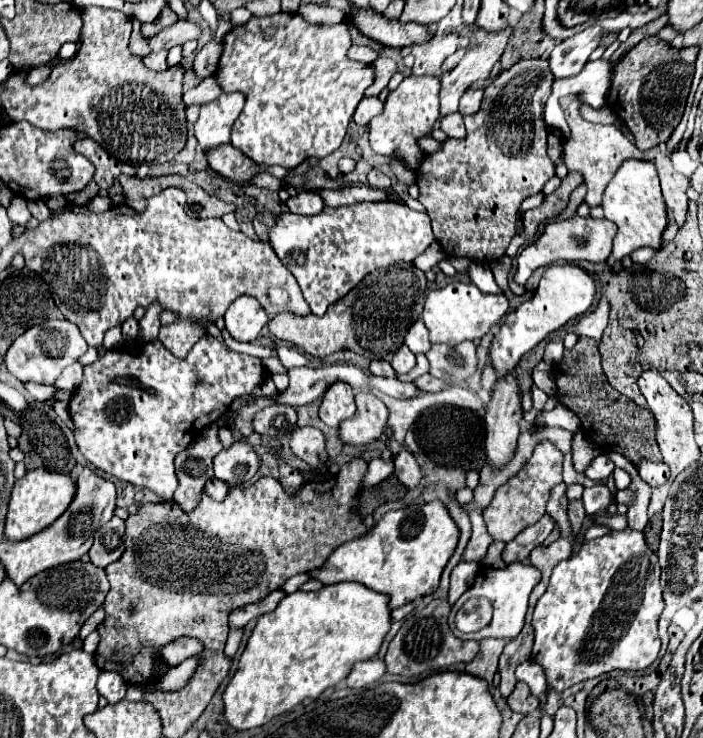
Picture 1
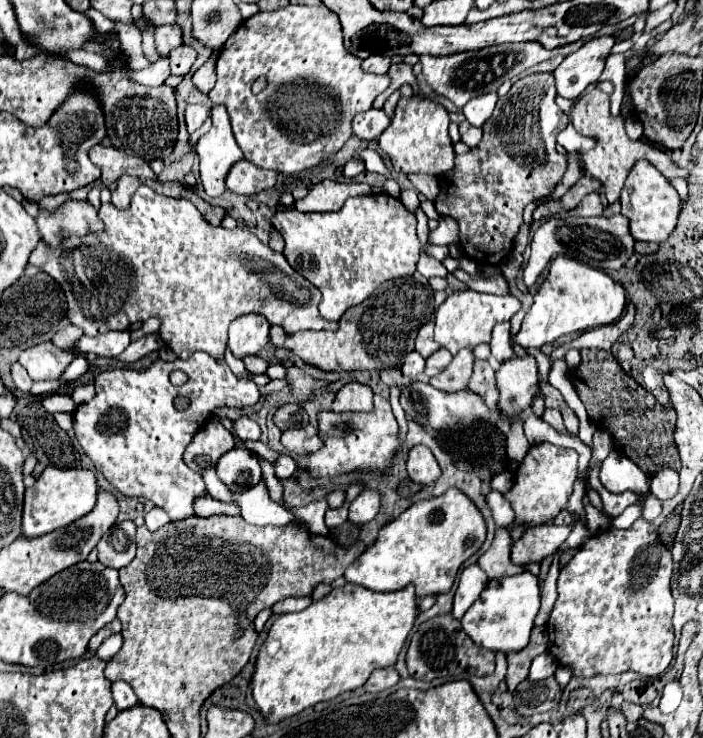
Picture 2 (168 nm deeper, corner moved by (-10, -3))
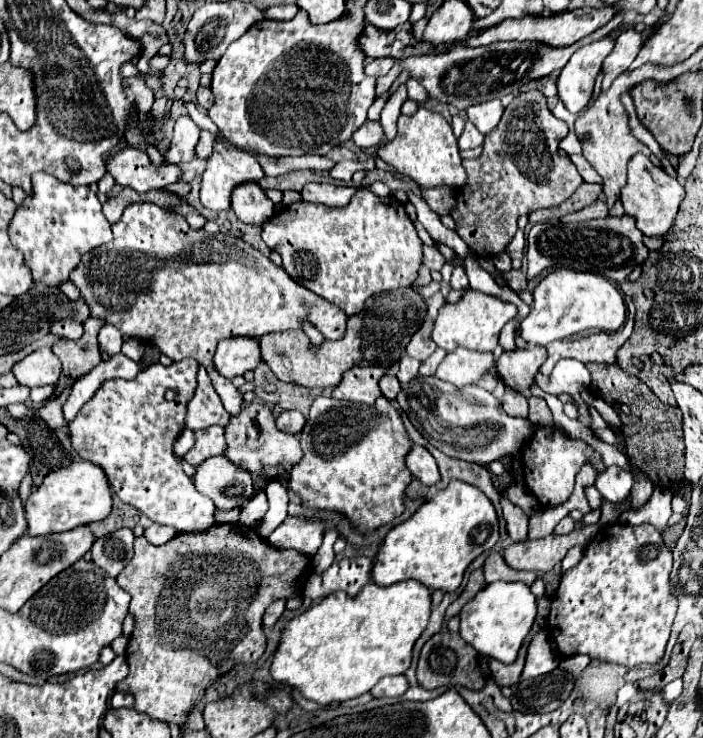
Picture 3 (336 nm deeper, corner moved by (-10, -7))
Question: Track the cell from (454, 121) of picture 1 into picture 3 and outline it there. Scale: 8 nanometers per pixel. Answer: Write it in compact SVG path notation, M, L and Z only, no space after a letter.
M467 121L465 129L463 129L461 137L459 137L459 149L473 149L473 147L479 147L479 145L483 145L483 133L479 133L471 125L471 121Z

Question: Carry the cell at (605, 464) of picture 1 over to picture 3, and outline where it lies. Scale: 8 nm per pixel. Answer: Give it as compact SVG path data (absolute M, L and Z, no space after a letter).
M607 467L603 473L597 475L595 481L595 487L603 495L603 499L613 505L621 505L629 497L631 485L633 485L633 475L619 467Z

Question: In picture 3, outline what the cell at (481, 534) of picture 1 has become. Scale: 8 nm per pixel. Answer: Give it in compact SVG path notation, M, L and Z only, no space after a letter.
M495 551L487 557L483 571L485 571L485 581L487 583L493 583L493 581L501 579L501 581L521 581L521 583L531 587L533 581L537 579L537 575L531 573L531 571L515 571L511 567L507 567L507 563L503 563L503 557Z

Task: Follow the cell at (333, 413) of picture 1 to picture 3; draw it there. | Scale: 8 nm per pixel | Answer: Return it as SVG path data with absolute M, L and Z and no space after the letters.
M373 365L373 367L353 367L341 377L341 383L333 389L335 399L355 401L355 403L375 403L381 395L377 381L387 373L387 367Z

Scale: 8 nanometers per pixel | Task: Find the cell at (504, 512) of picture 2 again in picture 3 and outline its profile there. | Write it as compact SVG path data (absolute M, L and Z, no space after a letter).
M501 501L503 505L503 517L507 521L507 531L509 531L509 537L511 541L521 541L527 537L527 523L529 523L529 517L513 503L509 501Z

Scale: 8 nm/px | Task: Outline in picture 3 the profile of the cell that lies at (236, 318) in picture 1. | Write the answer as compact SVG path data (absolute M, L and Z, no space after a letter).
M223 339L213 355L213 367L227 379L253 371L259 361L261 351L255 339Z

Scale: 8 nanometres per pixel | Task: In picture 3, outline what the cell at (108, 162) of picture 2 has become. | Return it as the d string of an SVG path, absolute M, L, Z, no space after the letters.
M153 145L147 147L147 153L125 147L107 159L107 171L115 177L117 185L131 187L137 193L163 189L165 185L181 179L183 171L179 165L153 165L149 159L153 163L163 163L163 155Z

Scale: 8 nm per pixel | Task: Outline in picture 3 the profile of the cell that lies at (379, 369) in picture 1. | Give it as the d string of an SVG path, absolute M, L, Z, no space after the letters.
M393 373L383 375L383 379L379 381L379 389L381 389L383 397L387 397L387 399L393 401L397 397L397 393L399 393L399 381L397 381L397 377Z

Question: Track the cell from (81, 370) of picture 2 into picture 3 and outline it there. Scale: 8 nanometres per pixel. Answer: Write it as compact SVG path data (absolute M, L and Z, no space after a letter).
M53 385L39 387L39 389L31 389L31 393L29 393L29 399L31 399L31 403L43 403L43 401L47 401L47 399L51 397L53 389L55 389Z

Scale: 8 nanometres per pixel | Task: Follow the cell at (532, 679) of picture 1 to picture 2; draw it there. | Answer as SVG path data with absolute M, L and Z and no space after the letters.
M543 653L543 655L539 655L539 657L533 659L529 679L533 679L533 681L547 679L547 677L551 677L555 673L557 667L559 667L559 661L551 653Z

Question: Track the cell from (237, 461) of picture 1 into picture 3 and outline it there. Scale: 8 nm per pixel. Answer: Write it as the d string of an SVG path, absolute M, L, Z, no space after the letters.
M225 455L205 459L191 477L195 489L207 495L219 511L243 507L253 495L253 479Z

